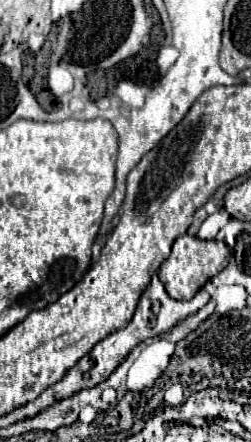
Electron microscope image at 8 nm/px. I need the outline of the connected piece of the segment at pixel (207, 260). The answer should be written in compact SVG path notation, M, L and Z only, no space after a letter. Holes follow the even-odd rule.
M183 234L175 240L173 250L169 258L159 268L159 280L163 282L167 294L175 300L191 300L199 288L203 288L205 282L209 282L215 274L219 274L229 264L231 250L225 242L219 240L199 240L195 236ZM225 258L225 262L223 262ZM225 264L225 266L223 266Z

